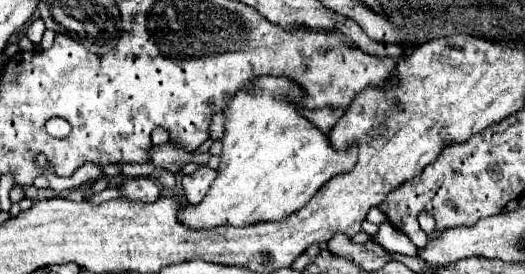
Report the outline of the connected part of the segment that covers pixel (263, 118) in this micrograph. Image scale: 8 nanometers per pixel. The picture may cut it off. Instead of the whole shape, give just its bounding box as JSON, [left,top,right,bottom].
[179,77,357,229]

